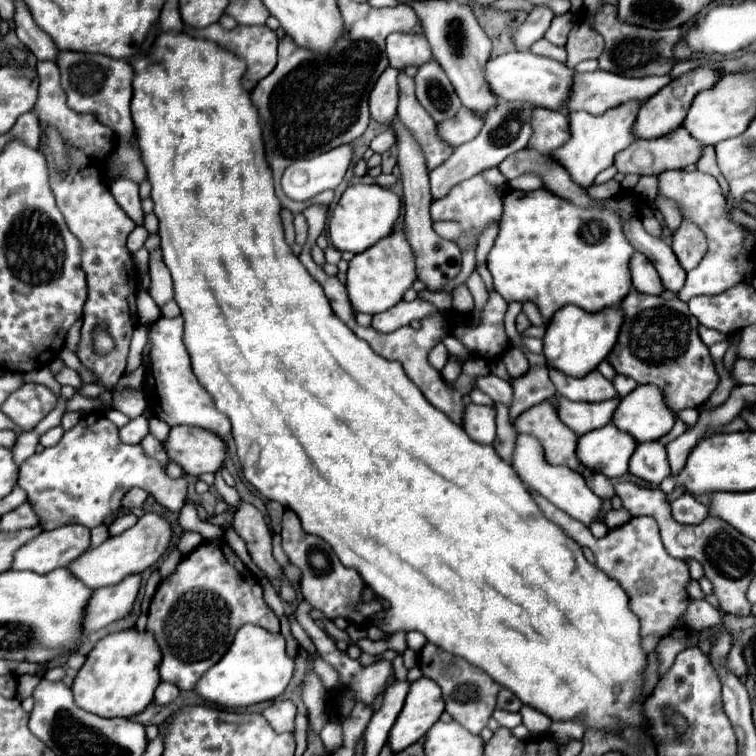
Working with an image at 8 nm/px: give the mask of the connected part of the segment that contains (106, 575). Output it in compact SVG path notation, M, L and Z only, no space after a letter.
M146 512L138 520L136 526L128 528L120 536L108 538L98 548L86 550L68 568L72 570L74 576L78 576L92 590L102 588L102 586L112 586L112 584L118 584L122 578L126 578L130 572L144 572L146 568L150 568L152 564L156 564L166 554L166 550L170 548L170 538L172 538L172 526L170 526L170 522L162 514Z

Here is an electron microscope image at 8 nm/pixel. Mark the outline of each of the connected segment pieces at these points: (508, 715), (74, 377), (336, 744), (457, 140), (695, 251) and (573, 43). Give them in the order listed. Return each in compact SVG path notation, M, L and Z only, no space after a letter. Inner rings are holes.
M496 710L496 712L494 712L494 718L496 718L496 722L498 722L502 728L508 728L508 730L516 728L518 724L522 724L520 714L514 714L514 712L508 712L508 710Z
M64 366L60 374L56 374L56 380L58 380L62 386L64 386L64 384L70 384L74 390L80 390L80 388L82 388L80 376L78 376L74 370L70 370L68 366Z
M328 721L322 728L319 737L330 752L335 752L343 744L342 726Z
M462 106L458 110L458 116L438 124L438 132L446 142L460 146L464 142L470 142L482 130L482 124L484 124L484 120L482 120L480 114Z
M684 220L682 226L678 228L678 232L674 234L672 250L678 258L678 262L682 264L682 268L686 272L690 272L692 268L696 268L700 264L702 256L706 254L706 236L702 236L702 232L698 232L698 228L694 228L694 224L686 224L686 220Z
M576 22L572 32L568 34L568 68L576 68L578 62L588 58L598 58L604 50L604 40L600 34L596 34L586 22Z

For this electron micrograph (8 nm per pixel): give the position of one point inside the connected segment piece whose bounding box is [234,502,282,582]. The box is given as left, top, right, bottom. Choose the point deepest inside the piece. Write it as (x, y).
(250, 525)

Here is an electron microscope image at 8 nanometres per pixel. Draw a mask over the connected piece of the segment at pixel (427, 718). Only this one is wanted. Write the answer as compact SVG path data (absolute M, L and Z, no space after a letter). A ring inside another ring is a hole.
M426 676L410 682L406 704L390 730L388 744L394 752L400 752L416 744L428 728L440 720L446 704L438 684Z

